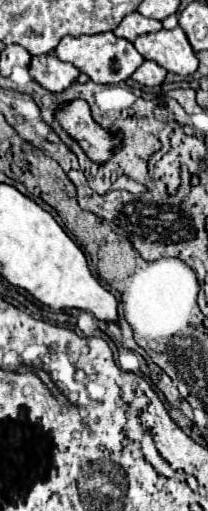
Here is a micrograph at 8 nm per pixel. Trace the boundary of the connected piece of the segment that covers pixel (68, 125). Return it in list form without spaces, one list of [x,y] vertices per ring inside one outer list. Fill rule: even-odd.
[[[73,99],[59,103],[55,109],[55,119],[61,127],[79,143],[85,155],[99,165],[109,161],[115,149],[123,147],[123,135],[103,129],[91,115],[91,107],[85,99]]]

